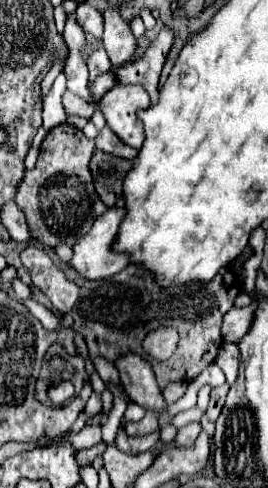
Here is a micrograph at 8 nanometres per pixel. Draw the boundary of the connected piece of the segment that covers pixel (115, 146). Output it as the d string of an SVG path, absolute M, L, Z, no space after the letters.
M107 127L97 135L95 147L99 151L111 153L111 155L117 155L117 157L123 157L123 159L135 159L137 157L137 149L121 143L121 139L117 139L117 135L113 135L113 131L109 131Z

